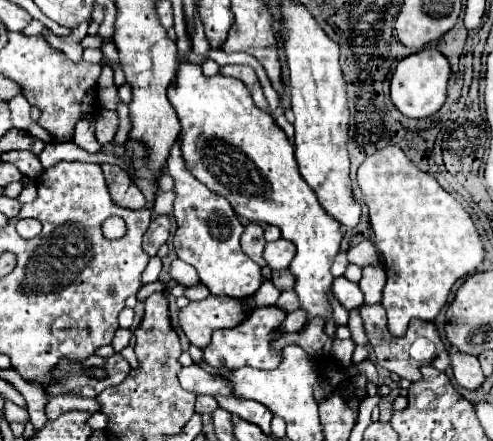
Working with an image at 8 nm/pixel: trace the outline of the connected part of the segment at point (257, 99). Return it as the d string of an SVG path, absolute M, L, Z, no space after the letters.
M224 65L220 67L220 73L226 75L226 77L236 77L236 79L242 79L242 83L248 87L248 91L252 93L252 99L254 103L260 107L260 109L268 109L268 103L264 99L264 93L262 93L262 87L258 83L258 77L254 73L252 67L248 65Z

